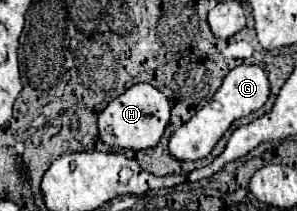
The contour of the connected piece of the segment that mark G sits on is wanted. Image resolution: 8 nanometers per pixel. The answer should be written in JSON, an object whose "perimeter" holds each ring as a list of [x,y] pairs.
{"perimeter":[[[236,66],[236,68],[232,68],[226,74],[218,92],[212,96],[212,100],[200,112],[196,112],[188,122],[184,122],[180,128],[176,128],[172,132],[172,136],[168,140],[170,154],[180,162],[206,158],[212,152],[212,148],[216,146],[216,142],[230,128],[230,124],[234,120],[248,116],[250,112],[262,108],[266,104],[268,96],[270,96],[268,76],[264,74],[264,70],[260,66]]]}

